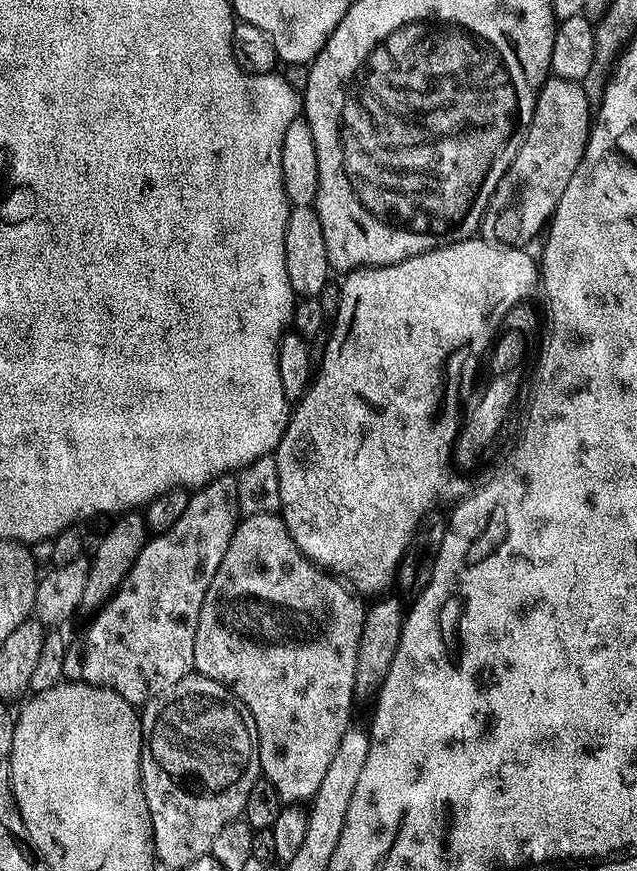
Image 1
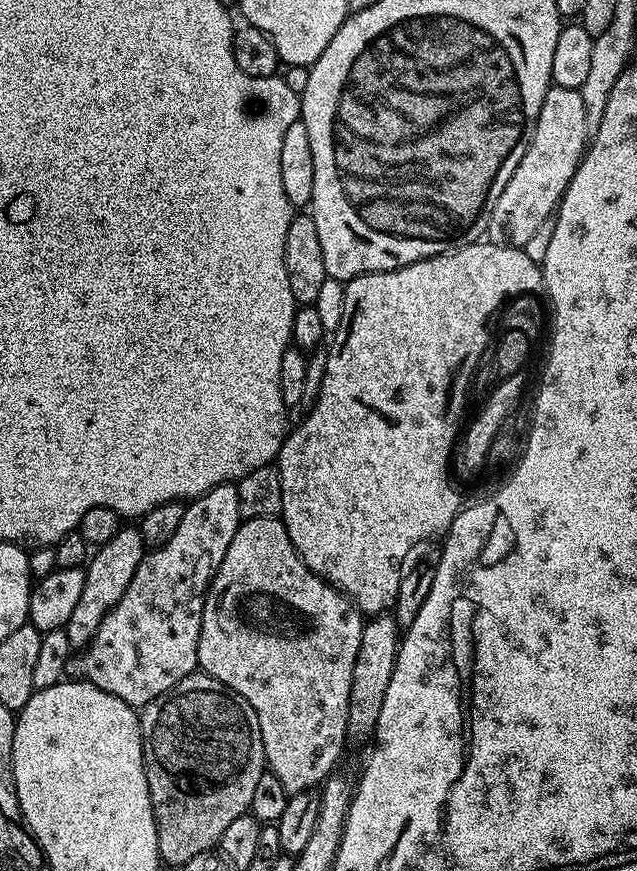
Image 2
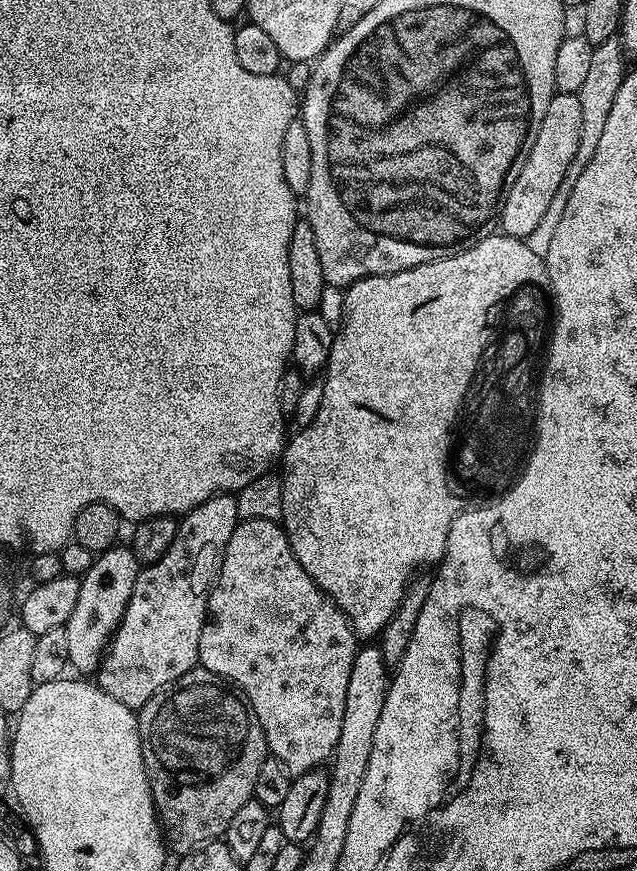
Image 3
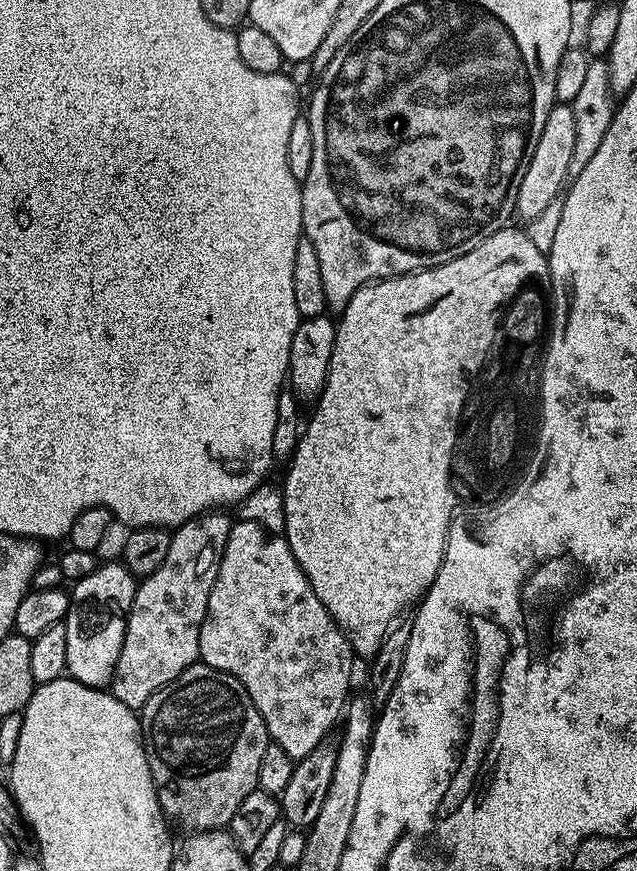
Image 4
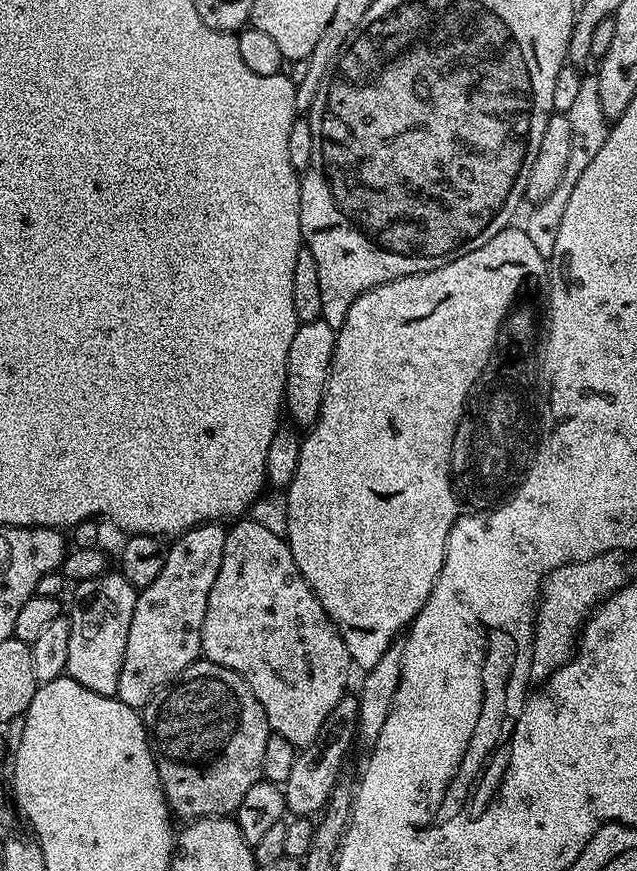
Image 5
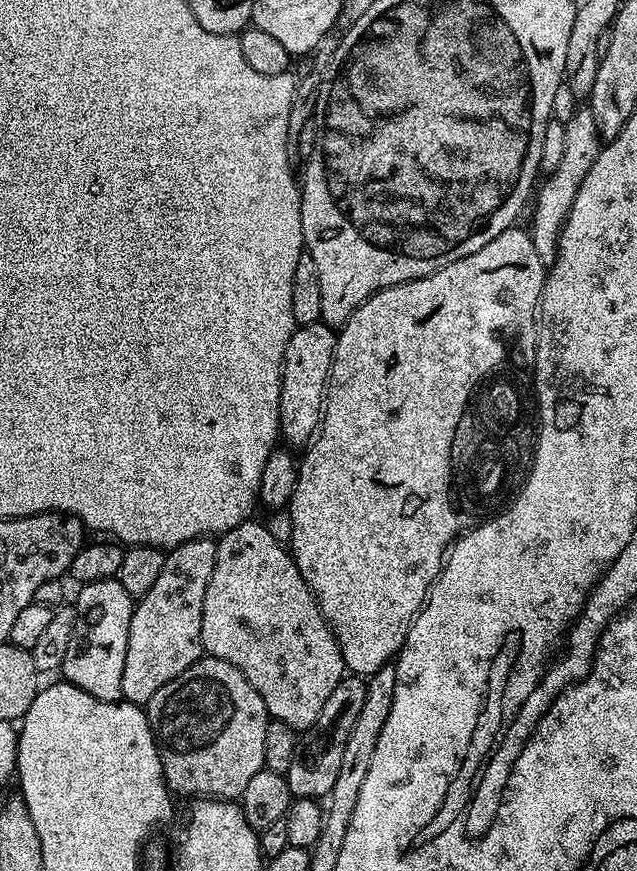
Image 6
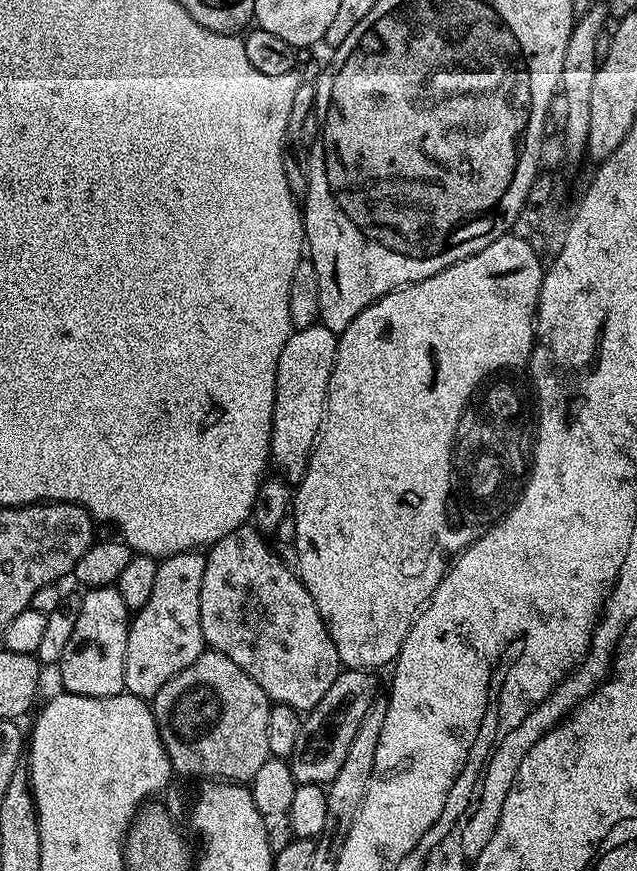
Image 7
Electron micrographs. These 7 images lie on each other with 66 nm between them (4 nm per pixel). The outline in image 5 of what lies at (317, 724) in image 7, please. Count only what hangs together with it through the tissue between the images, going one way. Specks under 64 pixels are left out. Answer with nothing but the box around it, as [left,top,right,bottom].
[282,694,357,817]

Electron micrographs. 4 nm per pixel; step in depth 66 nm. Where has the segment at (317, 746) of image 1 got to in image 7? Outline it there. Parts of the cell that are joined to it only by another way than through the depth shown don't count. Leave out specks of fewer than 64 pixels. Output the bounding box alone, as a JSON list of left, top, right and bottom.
[200,526,342,714]

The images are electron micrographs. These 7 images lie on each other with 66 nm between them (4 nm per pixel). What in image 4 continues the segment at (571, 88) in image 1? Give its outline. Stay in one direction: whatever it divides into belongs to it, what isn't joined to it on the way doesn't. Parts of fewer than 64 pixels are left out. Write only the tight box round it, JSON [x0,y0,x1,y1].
[515,102,574,222]

